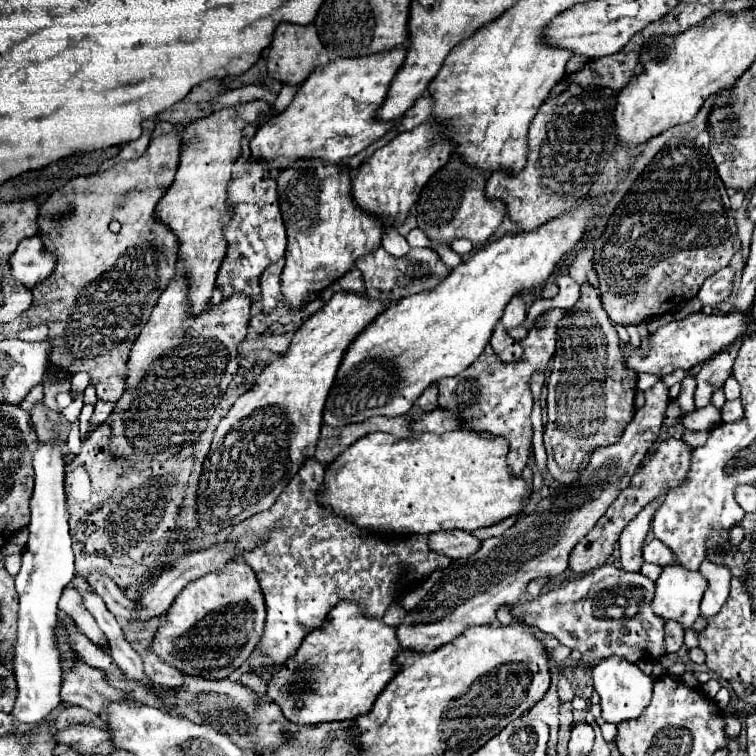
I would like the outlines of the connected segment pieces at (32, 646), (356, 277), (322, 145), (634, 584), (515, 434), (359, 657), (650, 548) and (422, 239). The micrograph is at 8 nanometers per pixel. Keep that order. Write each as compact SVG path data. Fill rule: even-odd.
M40 443L34 453L36 485L30 501L32 521L28 525L30 539L22 553L22 569L16 577L16 589L20 595L20 619L14 673L18 681L18 697L14 705L14 719L26 725L42 723L60 705L60 653L56 649L54 625L58 599L66 583L74 579L74 555L70 547L68 517L66 517L66 495L64 495L64 461L60 443Z
M358 269L348 271L348 273L346 273L342 279L338 279L334 285L330 285L328 289L324 289L324 291L320 293L320 299L322 299L324 303L328 303L328 301L332 299L332 295L334 295L334 293L338 293L338 291L358 291L360 295L362 295L362 293L366 293L362 273L360 273Z
M404 47L374 53L358 59L334 59L316 69L296 91L292 103L264 123L250 141L250 161L264 159L278 171L288 169L296 159L322 159L340 163L378 141L394 123L376 121L374 113L386 99L388 87L406 57Z
M602 565L532 601L502 607L508 607L520 621L554 635L562 645L580 651L586 663L610 655L638 663L664 655L664 619L654 615L652 599L654 583L650 579L640 573L626 573L614 565Z
M564 309L546 311L546 315L552 315L546 327L542 329L532 327L528 333L536 333L536 335L526 335L526 339L520 341L524 347L522 357L528 357L528 359L502 363L498 355L492 351L492 347L488 345L486 351L480 355L480 359L474 365L470 365L466 371L462 371L456 377L446 377L438 381L438 389L440 389L438 401L442 409L458 413L466 421L466 429L488 431L492 435L502 435L504 439L510 441L508 467L514 475L522 473L530 455L530 441L532 441L530 375L536 369L545 371L548 361L552 359L554 345L556 345L556 321L560 321L564 313L566 313Z
M340 601L326 617L324 625L310 631L298 651L286 659L286 663L276 671L276 675L268 683L268 699L274 701L288 721L298 725L320 725L332 721L352 721L360 715L366 715L378 693L386 687L386 681L396 673L394 657L398 653L396 629L382 623L382 619L362 617L360 607L352 601Z
M652 539L650 543L644 545L642 557L644 557L644 561L656 563L656 565L662 565L662 567L670 565L674 561L674 553L664 543L660 543L658 539Z
M412 229L410 233L408 233L408 237L406 237L406 241L408 241L408 245L410 247L428 247L430 245L430 241L428 241L428 237L426 237L426 233L422 231L422 229Z

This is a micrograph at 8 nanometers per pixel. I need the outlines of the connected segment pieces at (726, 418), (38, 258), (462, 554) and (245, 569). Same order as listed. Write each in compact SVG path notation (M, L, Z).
M734 399L734 401L726 401L724 407L722 407L722 421L724 423L732 423L732 421L740 421L744 415L744 409L742 409L742 403L740 399Z
M34 235L30 239L24 239L14 255L10 257L12 273L18 283L32 289L36 283L46 279L52 269L56 267L54 255L50 255L42 243L42 235Z
M438 531L428 535L428 541L436 553L446 555L450 559L466 559L474 555L482 545L480 539L466 531Z
M230 561L224 569L208 573L182 589L182 593L174 599L172 607L164 615L162 625L156 629L150 651L154 651L158 659L170 663L184 675L196 675L204 679L224 679L250 657L258 639L262 639L264 623L266 623L264 595L258 587L254 571L244 561Z

